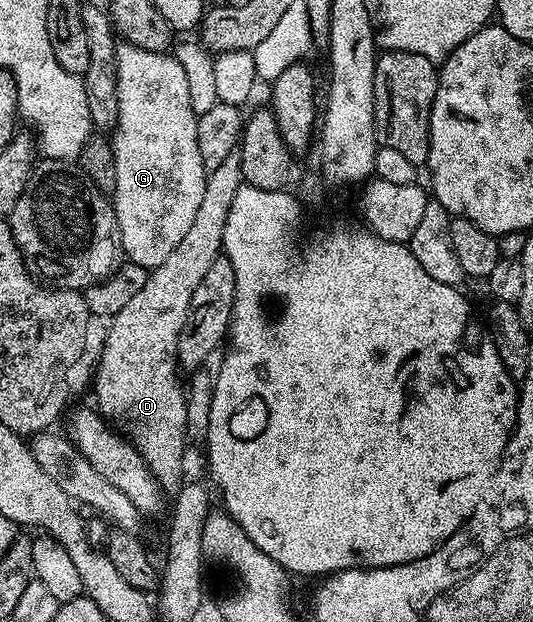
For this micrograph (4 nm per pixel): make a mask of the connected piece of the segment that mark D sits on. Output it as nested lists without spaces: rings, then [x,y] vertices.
[[[238,154],[225,157],[225,161],[221,161],[221,165],[217,169],[211,171],[207,177],[207,184],[205,185],[205,197],[201,197],[201,206],[197,208],[197,217],[193,217],[193,225],[185,233],[185,238],[182,239],[181,245],[177,245],[177,249],[173,249],[173,253],[169,253],[169,257],[165,257],[165,261],[161,261],[161,265],[150,268],[147,280],[145,281],[145,289],[140,289],[138,293],[121,308],[121,313],[110,316],[107,327],[107,336],[103,339],[103,352],[99,355],[99,368],[95,371],[95,401],[94,406],[97,408],[99,414],[103,419],[112,421],[116,419],[119,423],[124,423],[127,426],[125,431],[126,438],[129,440],[132,447],[139,451],[139,455],[147,463],[147,467],[151,470],[151,475],[164,492],[175,493],[180,490],[181,484],[179,482],[183,479],[183,450],[186,449],[187,443],[189,444],[189,436],[187,434],[187,391],[185,390],[185,383],[179,380],[179,375],[175,372],[177,370],[177,357],[178,357],[178,335],[185,325],[186,314],[189,313],[189,303],[192,300],[193,293],[196,292],[197,285],[200,284],[201,279],[209,270],[209,265],[213,264],[215,258],[221,255],[223,250],[223,238],[225,237],[225,221],[229,218],[229,209],[233,207],[233,197],[237,197],[237,189],[244,186],[243,174],[241,173],[241,158]]]

